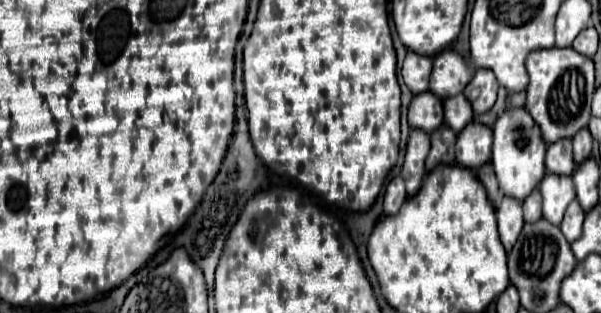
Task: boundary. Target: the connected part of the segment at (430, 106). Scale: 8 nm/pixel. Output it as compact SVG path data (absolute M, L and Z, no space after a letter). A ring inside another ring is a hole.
M422 92L414 96L408 110L408 124L410 128L418 128L424 130L426 134L432 134L436 128L444 124L442 100L430 92Z

